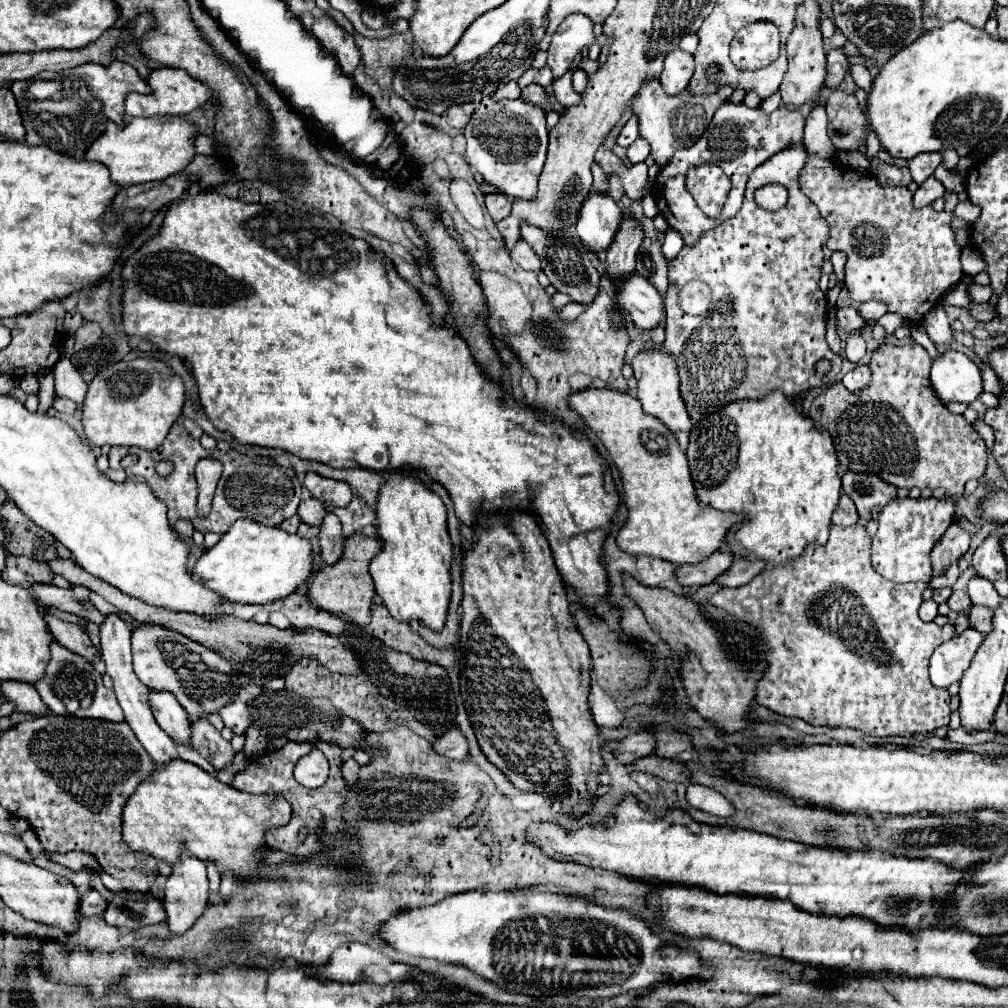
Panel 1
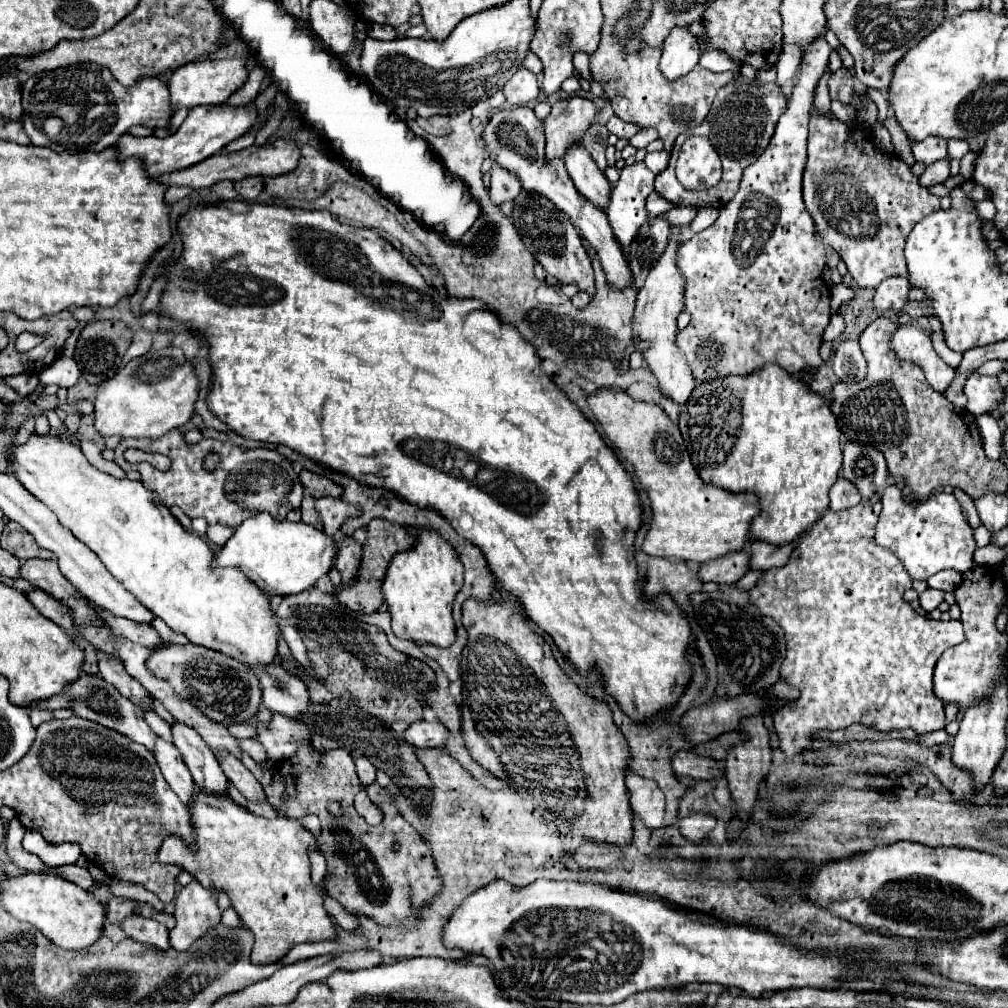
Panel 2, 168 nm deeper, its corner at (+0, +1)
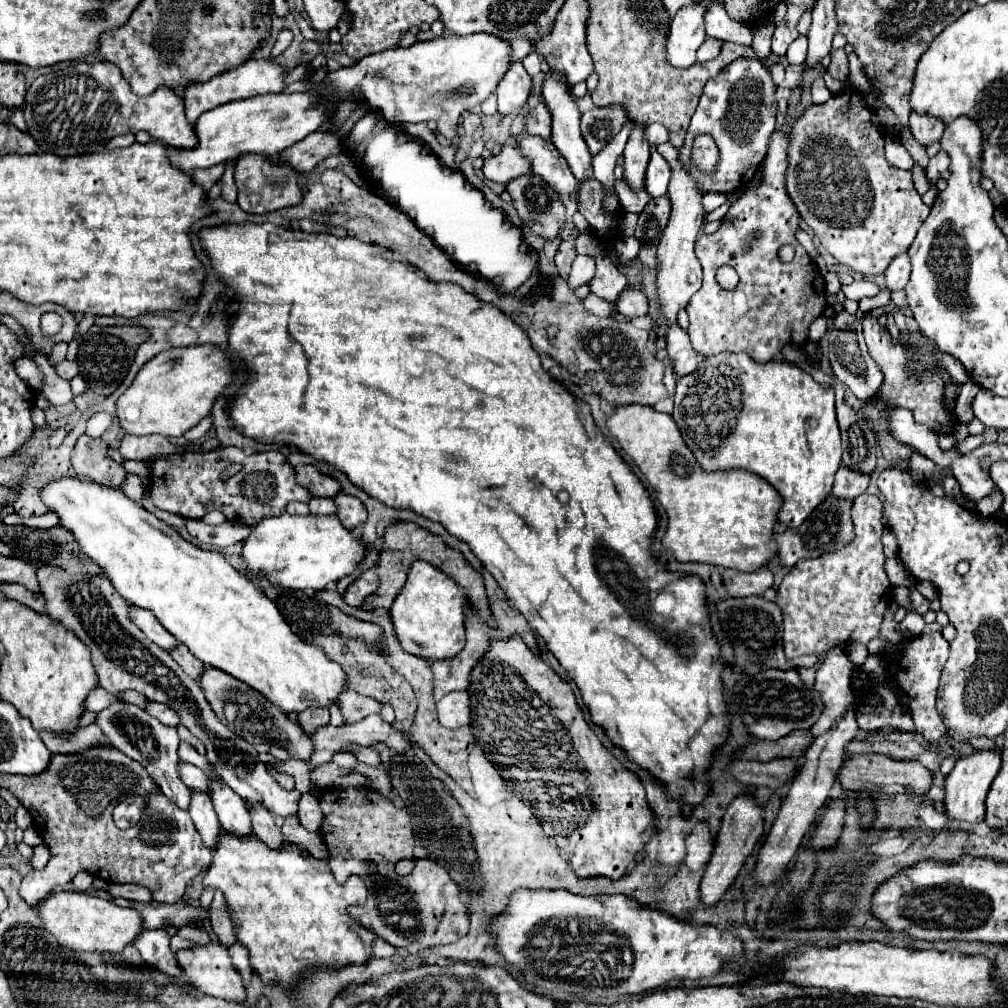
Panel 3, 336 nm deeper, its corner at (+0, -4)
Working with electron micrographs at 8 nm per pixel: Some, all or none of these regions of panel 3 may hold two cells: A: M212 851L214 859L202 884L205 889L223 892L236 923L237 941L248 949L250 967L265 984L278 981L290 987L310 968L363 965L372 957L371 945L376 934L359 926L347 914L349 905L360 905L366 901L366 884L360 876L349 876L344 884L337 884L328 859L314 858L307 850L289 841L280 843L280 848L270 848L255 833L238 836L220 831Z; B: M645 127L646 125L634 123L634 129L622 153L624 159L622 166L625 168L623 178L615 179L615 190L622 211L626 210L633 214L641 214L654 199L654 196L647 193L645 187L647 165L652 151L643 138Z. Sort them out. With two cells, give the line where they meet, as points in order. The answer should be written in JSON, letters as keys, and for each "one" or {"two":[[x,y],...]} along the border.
{"A":"one","B":{"two":[[623,178],[626,186],[633,192],[645,191]]}}

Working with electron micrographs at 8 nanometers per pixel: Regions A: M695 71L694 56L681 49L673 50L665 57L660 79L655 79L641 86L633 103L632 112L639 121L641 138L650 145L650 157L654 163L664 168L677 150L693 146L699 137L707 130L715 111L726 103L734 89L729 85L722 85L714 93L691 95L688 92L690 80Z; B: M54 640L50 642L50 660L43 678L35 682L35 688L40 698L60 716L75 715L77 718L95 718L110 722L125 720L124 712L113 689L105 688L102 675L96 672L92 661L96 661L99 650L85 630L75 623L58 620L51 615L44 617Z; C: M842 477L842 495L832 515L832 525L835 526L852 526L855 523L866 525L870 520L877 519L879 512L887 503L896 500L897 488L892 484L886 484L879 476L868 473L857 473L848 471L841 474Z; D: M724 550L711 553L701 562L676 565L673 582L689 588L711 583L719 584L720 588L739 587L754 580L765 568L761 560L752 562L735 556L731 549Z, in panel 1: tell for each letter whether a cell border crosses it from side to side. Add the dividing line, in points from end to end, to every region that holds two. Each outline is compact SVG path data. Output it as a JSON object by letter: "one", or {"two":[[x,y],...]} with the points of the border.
{"A":{"two":[[660,79],[660,86],[669,95],[674,95],[684,90],[687,91]]},"B":{"two":[[54,638],[61,645],[82,655],[91,663]]},"C":{"two":[[842,493],[853,502],[860,522]]},"D":{"two":[[735,556],[730,565],[714,582]]}}

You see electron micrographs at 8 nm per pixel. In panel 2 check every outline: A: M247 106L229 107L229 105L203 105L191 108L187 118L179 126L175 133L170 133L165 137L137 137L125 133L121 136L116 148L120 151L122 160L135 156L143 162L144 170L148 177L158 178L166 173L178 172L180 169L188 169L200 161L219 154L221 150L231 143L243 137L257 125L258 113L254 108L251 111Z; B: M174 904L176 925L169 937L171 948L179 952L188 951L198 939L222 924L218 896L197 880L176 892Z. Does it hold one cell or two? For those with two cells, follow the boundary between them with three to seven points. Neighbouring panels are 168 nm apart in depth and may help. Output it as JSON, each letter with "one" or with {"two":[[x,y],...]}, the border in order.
{"A":"one","B":"one"}

